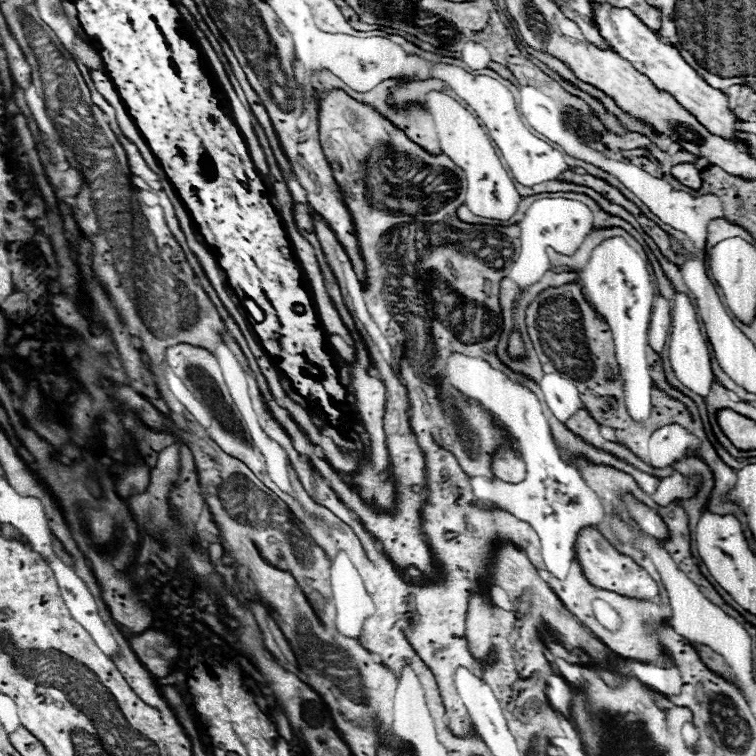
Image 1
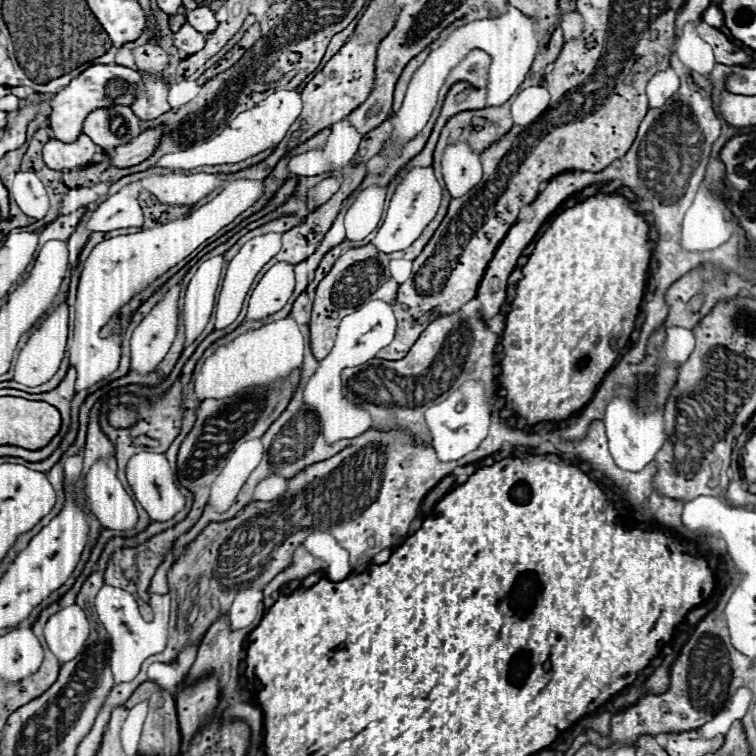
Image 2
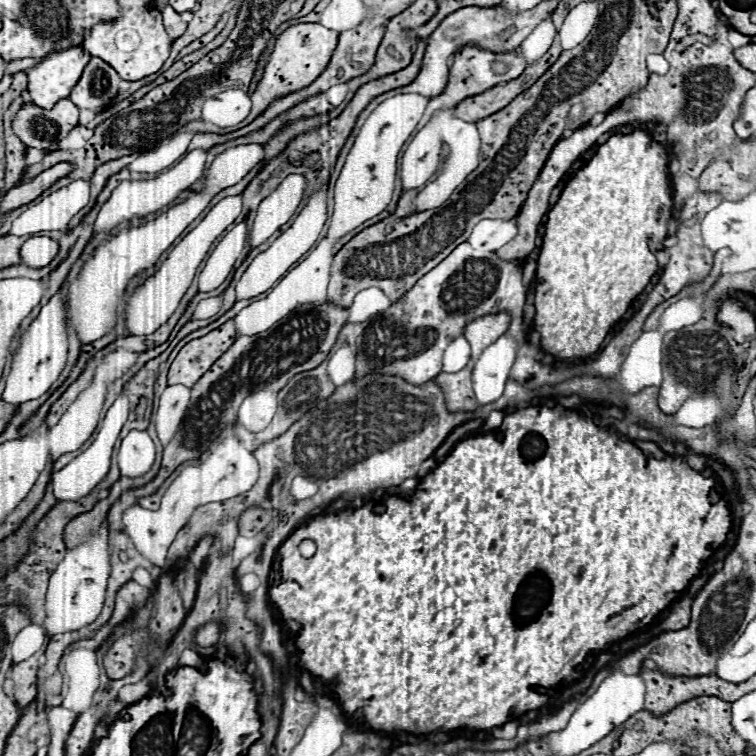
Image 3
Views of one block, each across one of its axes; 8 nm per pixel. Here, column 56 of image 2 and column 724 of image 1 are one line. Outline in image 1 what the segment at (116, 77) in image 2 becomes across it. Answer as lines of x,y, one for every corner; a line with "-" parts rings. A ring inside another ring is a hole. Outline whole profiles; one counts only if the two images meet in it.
596,4
594,6
594,20
598,24
600,34
606,38
606,42
628,62
632,62
632,66
636,66
636,70
640,70
644,76
648,76
652,80
652,84
658,90
664,90
668,94
672,94
680,106
684,106
688,112
692,112
700,124
704,124
708,130
712,130
712,134
730,140
730,142
742,142
742,132
736,130
736,122
740,122
740,118
736,118
736,114
730,110
728,106
728,96
722,90
712,88
682,56
680,52
670,46
664,44
640,18
636,18
628,8
614,8
610,4

